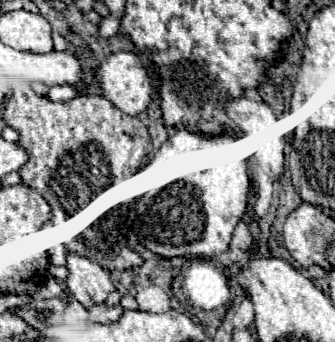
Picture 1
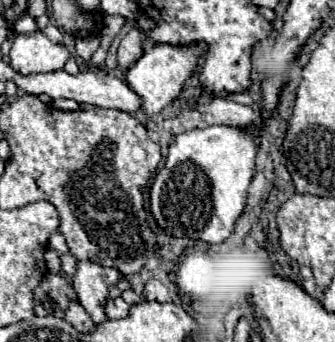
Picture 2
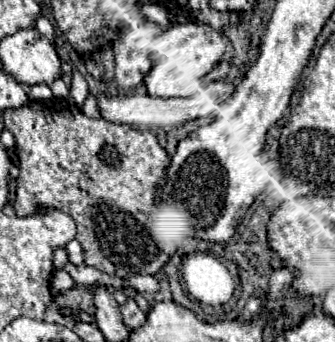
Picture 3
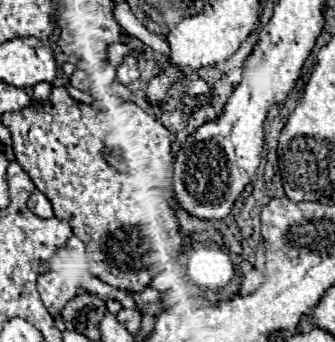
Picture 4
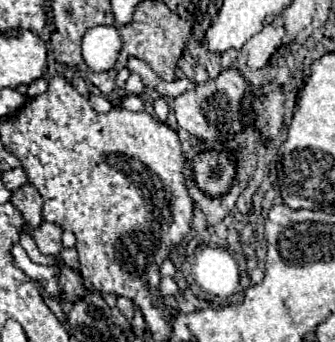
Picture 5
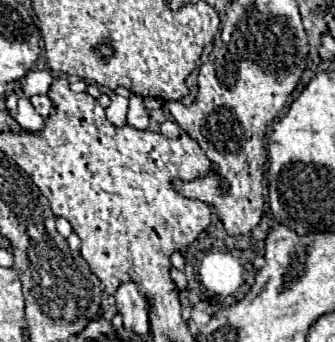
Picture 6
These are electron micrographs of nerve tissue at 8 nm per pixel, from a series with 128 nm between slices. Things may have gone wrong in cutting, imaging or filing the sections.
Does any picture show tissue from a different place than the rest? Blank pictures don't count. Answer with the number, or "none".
none

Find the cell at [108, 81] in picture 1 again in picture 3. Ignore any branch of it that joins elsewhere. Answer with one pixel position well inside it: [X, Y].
[188, 52]

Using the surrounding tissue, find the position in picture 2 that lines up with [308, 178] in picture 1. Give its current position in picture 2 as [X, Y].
[308, 164]

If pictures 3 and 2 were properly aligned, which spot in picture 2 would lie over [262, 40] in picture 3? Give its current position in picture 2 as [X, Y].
[262, 44]

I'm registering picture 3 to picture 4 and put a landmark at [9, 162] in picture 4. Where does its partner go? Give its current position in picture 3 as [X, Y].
[12, 163]

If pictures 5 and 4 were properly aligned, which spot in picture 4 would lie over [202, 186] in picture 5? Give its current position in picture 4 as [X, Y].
[201, 182]

